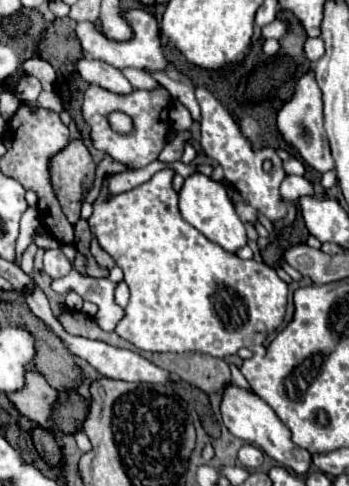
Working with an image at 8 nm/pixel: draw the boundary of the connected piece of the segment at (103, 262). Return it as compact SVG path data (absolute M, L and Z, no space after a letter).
M92 234L92 256L96 258L96 262L98 262L102 268L114 268L114 266L116 266L114 258L112 258L108 252L102 250L102 246L98 244L98 240L96 240L94 234Z

